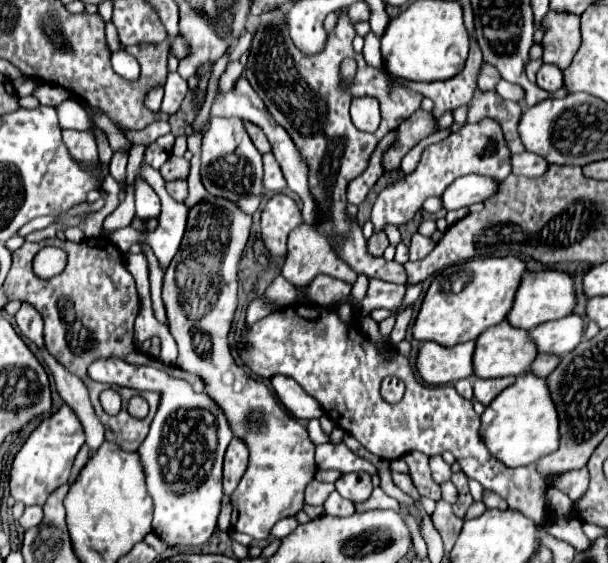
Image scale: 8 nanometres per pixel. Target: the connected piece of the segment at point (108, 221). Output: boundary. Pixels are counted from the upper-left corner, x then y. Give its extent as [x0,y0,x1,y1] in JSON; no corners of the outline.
[103,184,135,232]

